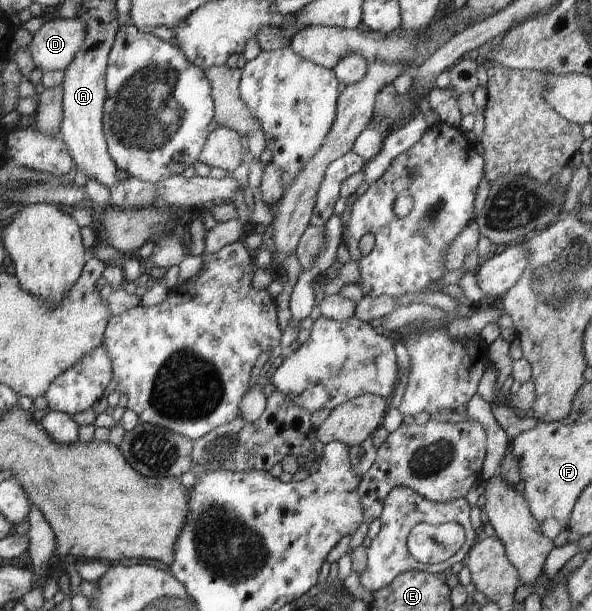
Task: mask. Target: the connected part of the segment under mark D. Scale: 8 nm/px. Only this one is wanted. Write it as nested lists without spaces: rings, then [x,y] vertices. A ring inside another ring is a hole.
[[[79,18],[46,22],[28,46],[35,67],[43,73],[65,71],[85,43],[86,35],[86,24]]]

